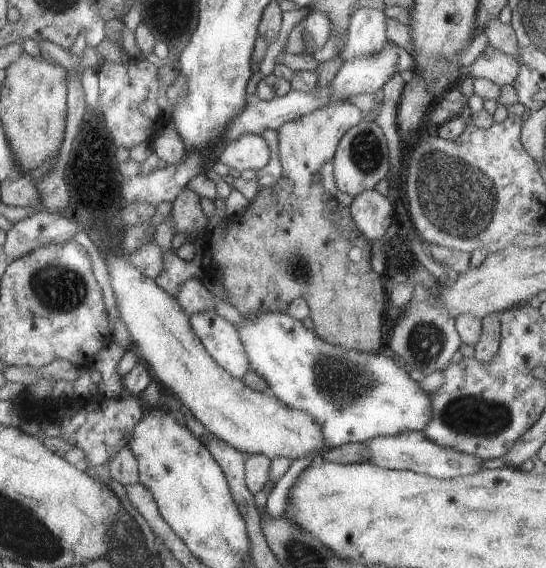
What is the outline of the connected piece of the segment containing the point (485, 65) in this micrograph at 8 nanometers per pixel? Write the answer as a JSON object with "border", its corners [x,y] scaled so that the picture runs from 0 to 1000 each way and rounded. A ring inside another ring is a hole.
{"border":[[[894,79],[855,118],[855,125],[863,136],[888,137],[921,153],[938,150],[947,136],[949,118],[945,102]]]}

